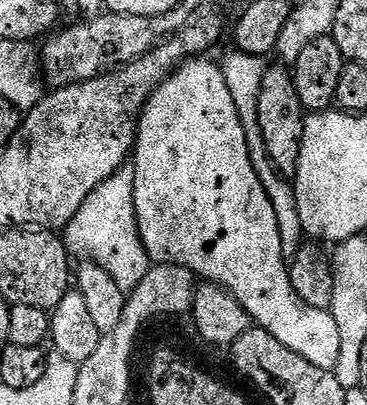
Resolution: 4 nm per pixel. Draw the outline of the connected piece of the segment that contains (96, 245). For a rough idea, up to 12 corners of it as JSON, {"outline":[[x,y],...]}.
{"outline":[[101,186],[74,226],[124,290],[146,279],[132,192]]}

